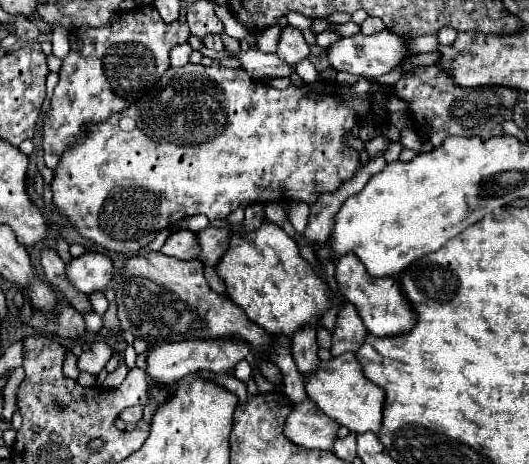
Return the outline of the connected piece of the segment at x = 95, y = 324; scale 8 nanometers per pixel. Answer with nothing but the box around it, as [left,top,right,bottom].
[83,311,103,333]

